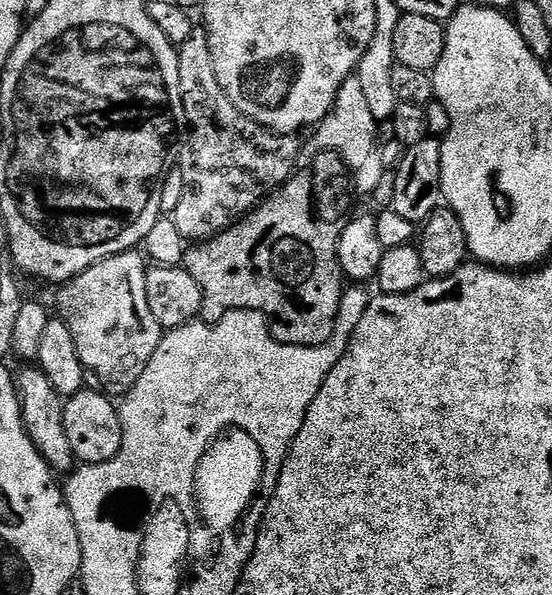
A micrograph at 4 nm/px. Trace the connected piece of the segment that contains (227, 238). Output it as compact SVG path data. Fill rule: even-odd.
M298 171L261 205L209 242L210 257L214 260L210 269L214 273L230 272L226 277L231 289L229 304L265 313L270 320L270 332L277 341L285 345L323 345L332 339L344 296L344 274L334 241L338 233L314 225L310 213L310 176Z

